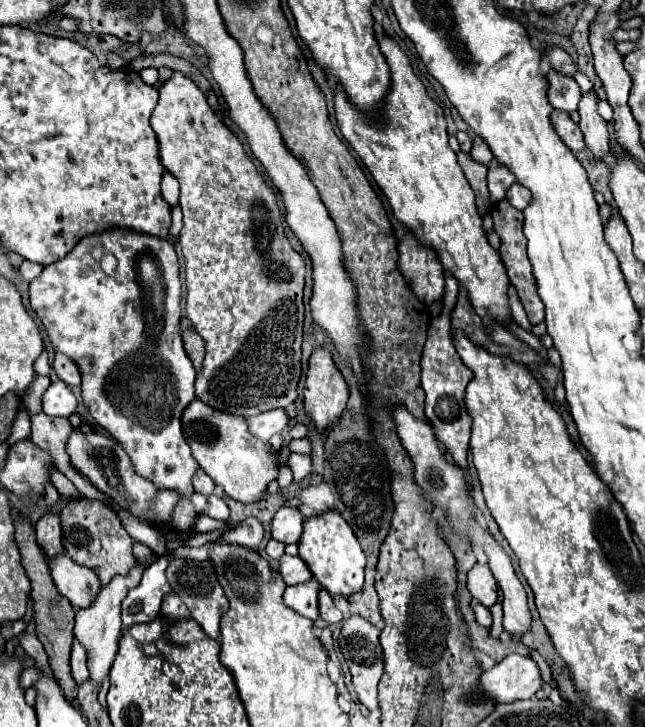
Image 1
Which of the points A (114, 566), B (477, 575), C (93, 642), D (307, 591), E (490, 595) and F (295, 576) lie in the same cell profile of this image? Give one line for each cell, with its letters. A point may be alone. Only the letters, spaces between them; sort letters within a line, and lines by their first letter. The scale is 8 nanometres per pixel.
A
B E
C
D
F

